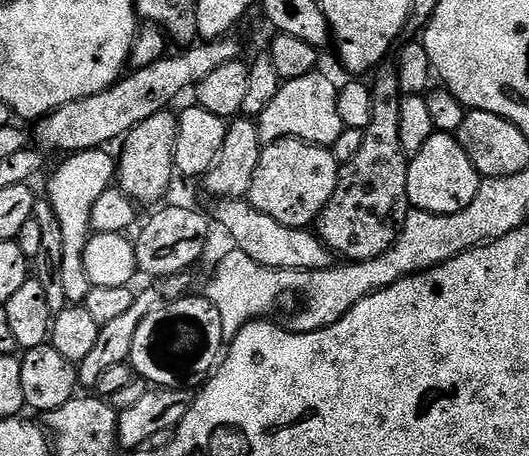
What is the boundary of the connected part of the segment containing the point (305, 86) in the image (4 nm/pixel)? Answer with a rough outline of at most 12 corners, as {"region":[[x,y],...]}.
{"region":[[288,78],[256,118],[262,146],[332,147],[345,130],[338,82]]}

